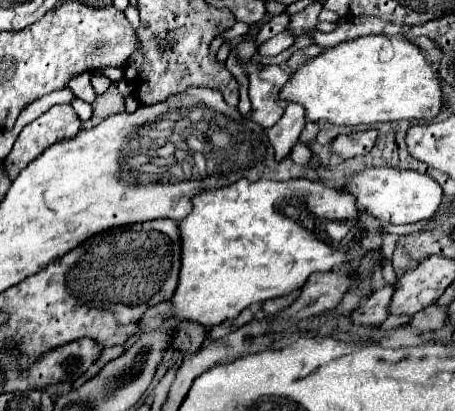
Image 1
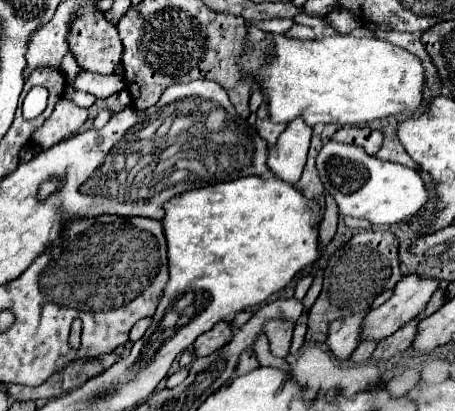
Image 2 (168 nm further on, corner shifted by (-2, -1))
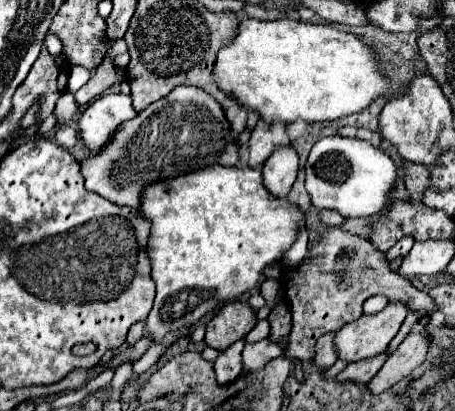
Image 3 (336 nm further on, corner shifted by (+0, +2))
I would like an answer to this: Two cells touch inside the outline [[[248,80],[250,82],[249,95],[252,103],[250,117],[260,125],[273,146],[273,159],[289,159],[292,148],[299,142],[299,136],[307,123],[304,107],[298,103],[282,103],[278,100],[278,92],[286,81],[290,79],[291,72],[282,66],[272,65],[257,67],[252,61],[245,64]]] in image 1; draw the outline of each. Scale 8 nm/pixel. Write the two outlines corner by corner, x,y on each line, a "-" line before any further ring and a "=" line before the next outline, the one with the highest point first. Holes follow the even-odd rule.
252,61
245,64
245,70
250,82
250,117
267,131
284,114
286,104
278,100
278,92
290,79
291,72
277,65
257,67
=
287,103
285,111
266,135
273,146
273,159
289,159
292,148
299,142
299,136
307,123
304,107
298,103

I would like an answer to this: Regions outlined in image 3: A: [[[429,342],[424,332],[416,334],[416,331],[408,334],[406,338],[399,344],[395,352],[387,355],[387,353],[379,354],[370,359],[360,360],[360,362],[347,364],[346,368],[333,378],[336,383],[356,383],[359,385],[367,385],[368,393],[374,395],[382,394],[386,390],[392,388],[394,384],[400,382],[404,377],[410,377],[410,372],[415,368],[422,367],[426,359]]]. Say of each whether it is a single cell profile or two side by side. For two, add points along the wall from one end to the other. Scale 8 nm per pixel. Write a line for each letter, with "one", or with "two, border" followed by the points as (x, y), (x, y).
A: two, border (388, 355), (377, 372), (367, 382), (367, 385)

